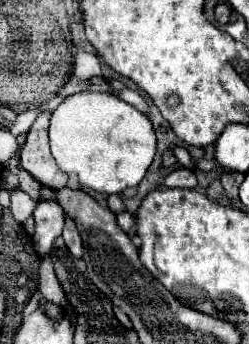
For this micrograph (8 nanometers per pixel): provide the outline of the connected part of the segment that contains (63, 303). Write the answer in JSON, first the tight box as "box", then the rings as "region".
{"box":[39,257,67,311],"region":[[[45,257],[41,261],[41,269],[39,269],[39,293],[43,299],[59,305],[63,311],[67,309],[67,299],[65,299],[65,293],[55,277],[55,271],[53,271],[53,263],[49,257]]]}

